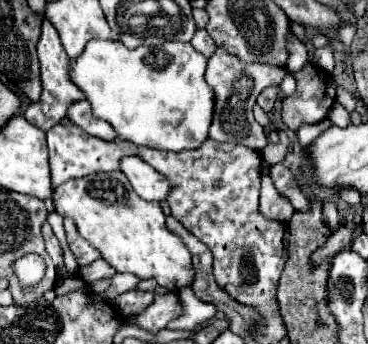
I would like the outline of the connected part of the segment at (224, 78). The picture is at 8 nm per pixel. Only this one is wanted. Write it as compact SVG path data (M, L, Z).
M215 50L215 54L209 58L207 64L207 82L213 86L217 94L217 106L215 106L215 118L209 136L217 142L233 142L233 144L245 144L255 150L263 150L267 146L267 136L263 126L259 126L253 118L253 104L255 98L261 94L263 88L267 86L279 86L283 80L283 70L277 66L269 64L259 64L259 62L241 62L237 56L225 52L225 50Z

